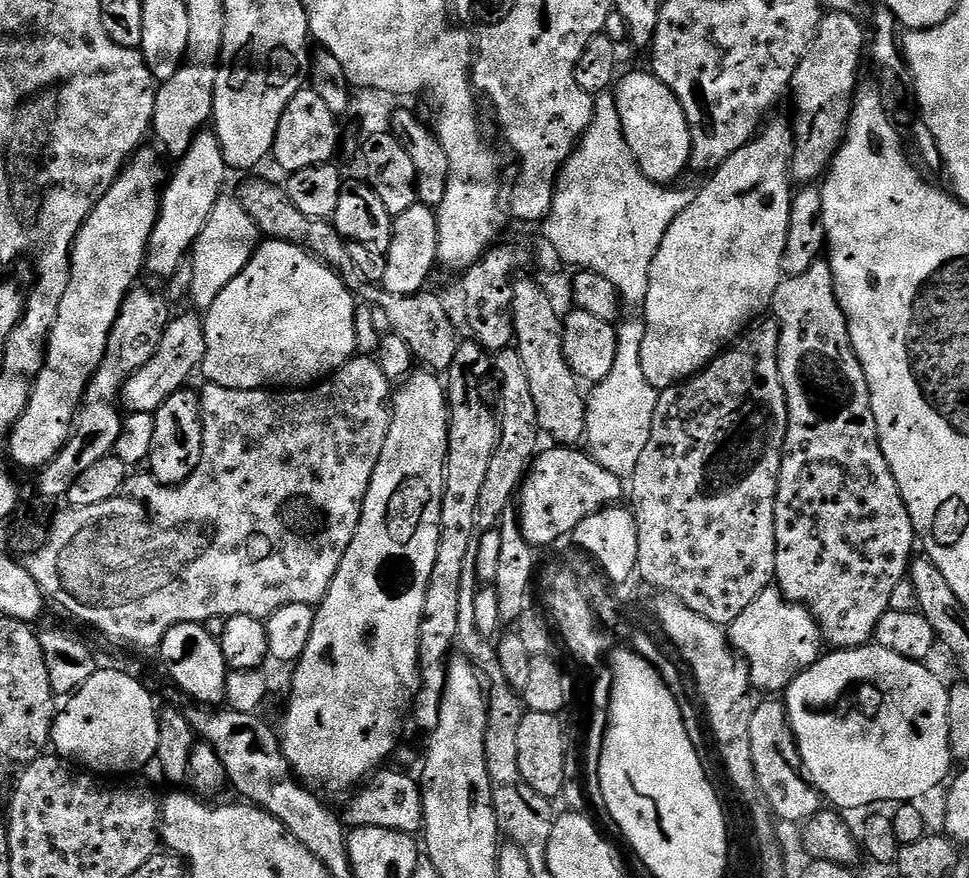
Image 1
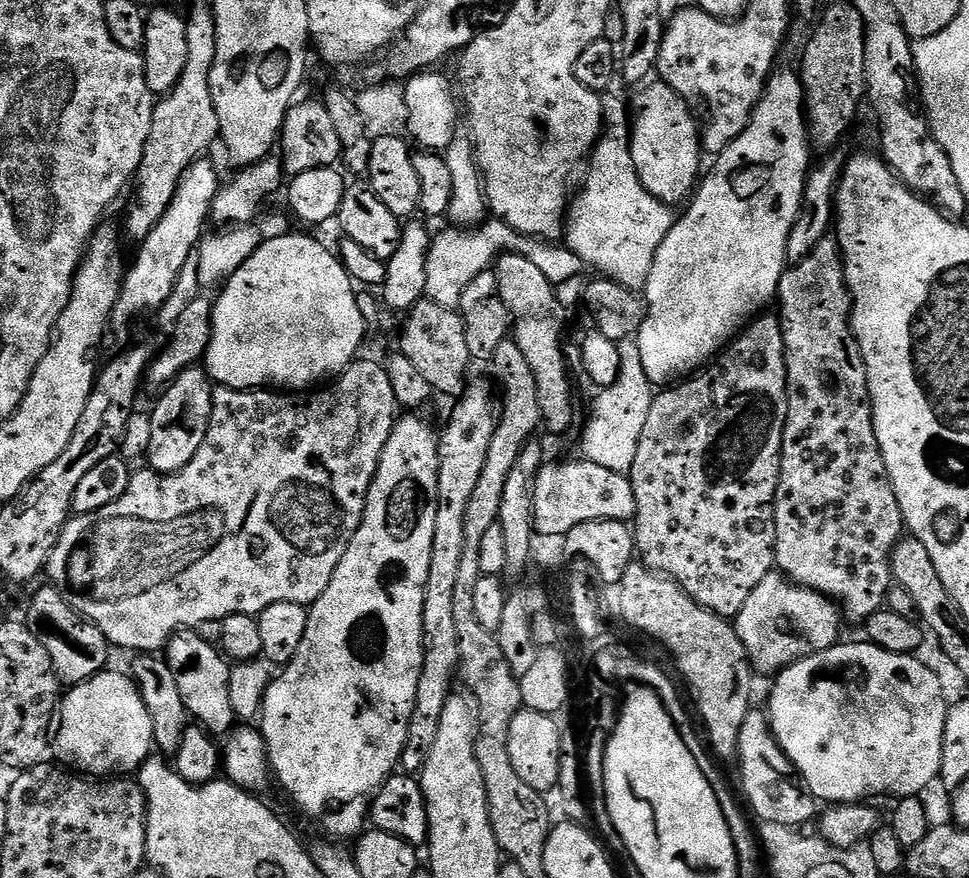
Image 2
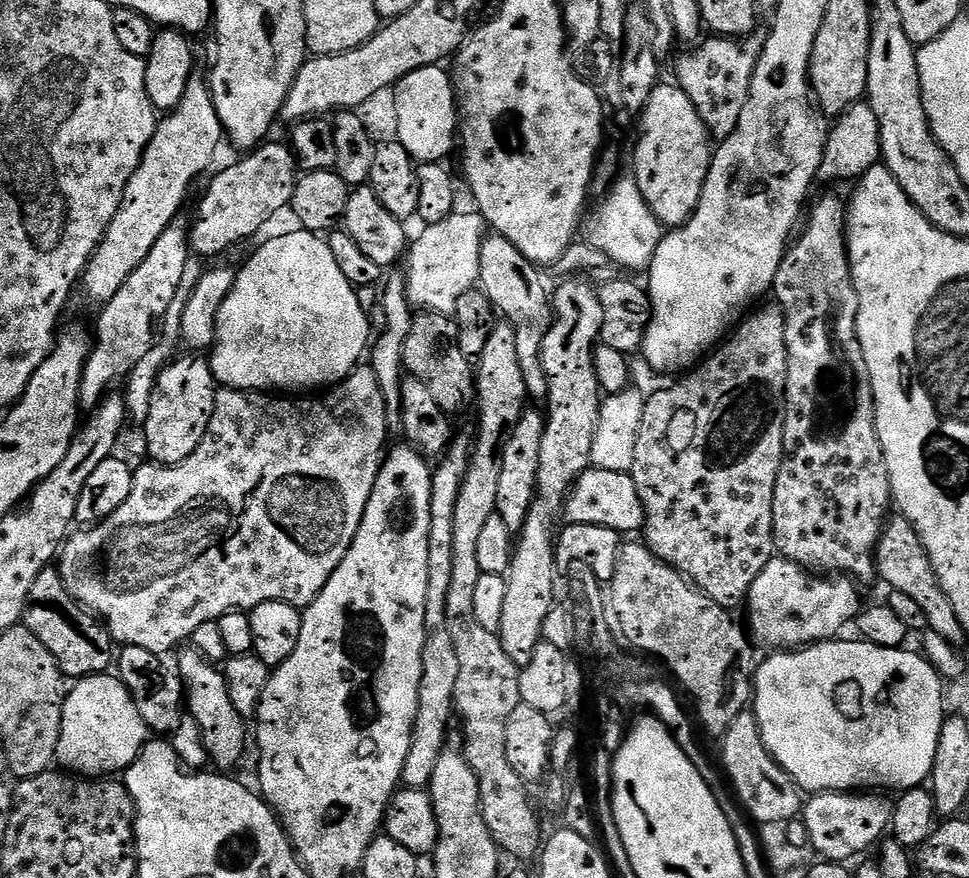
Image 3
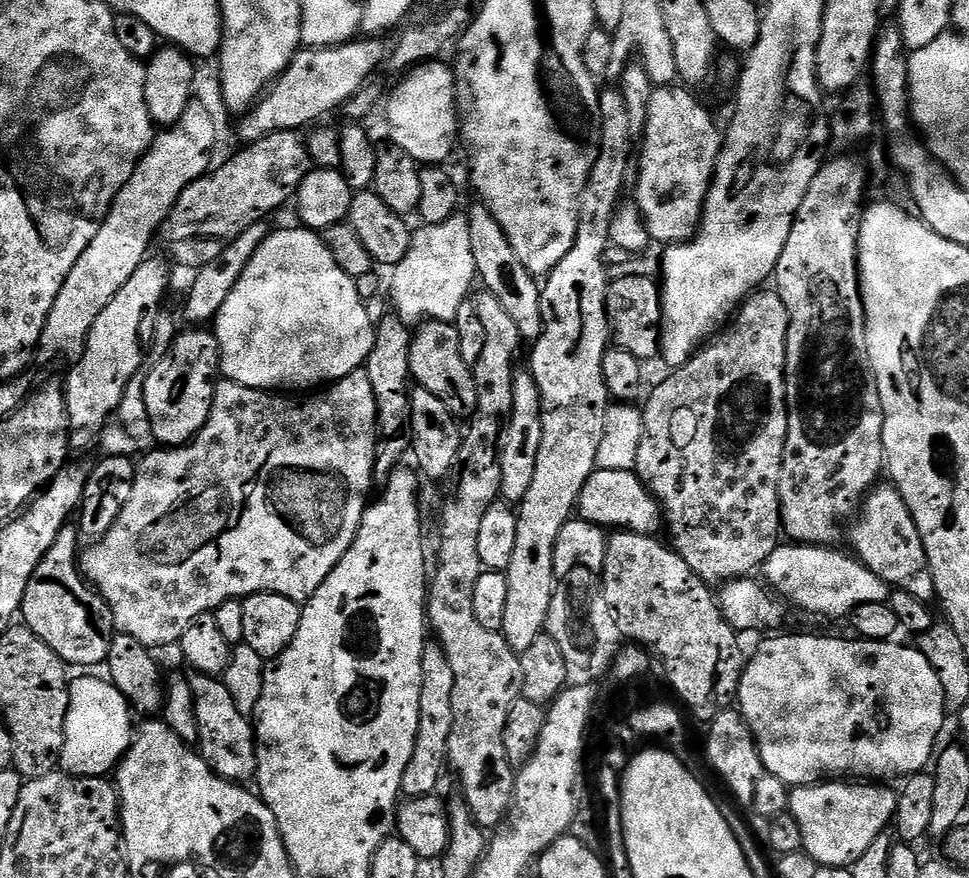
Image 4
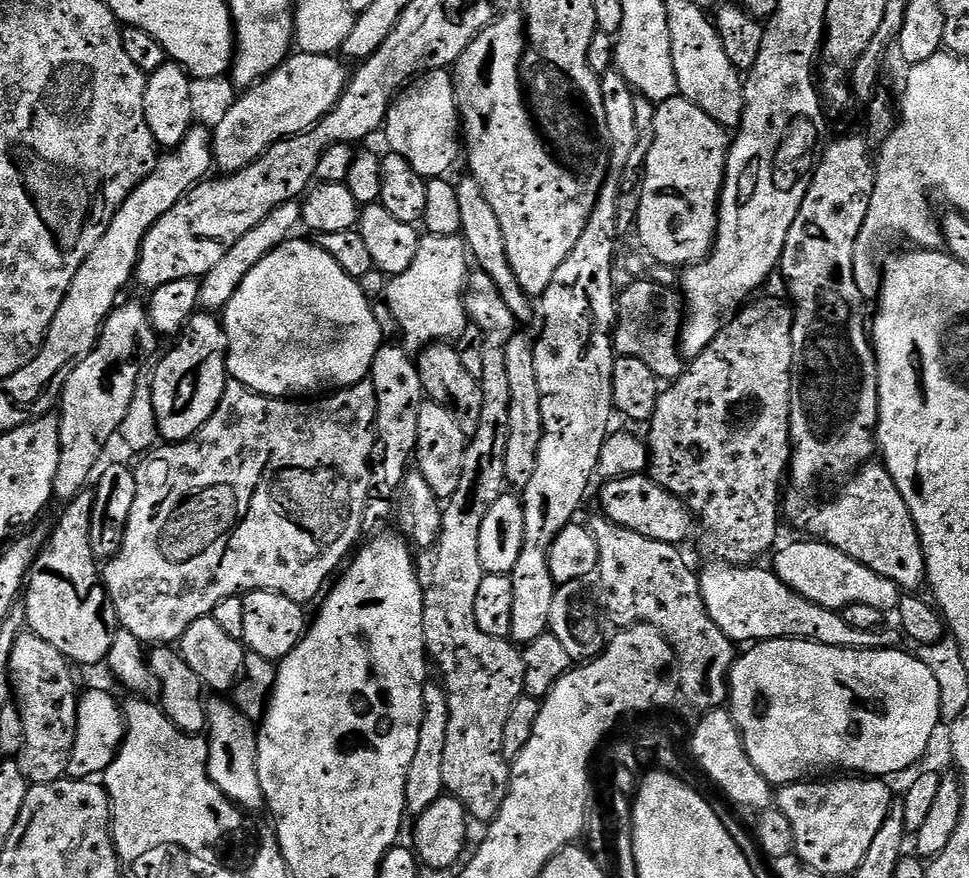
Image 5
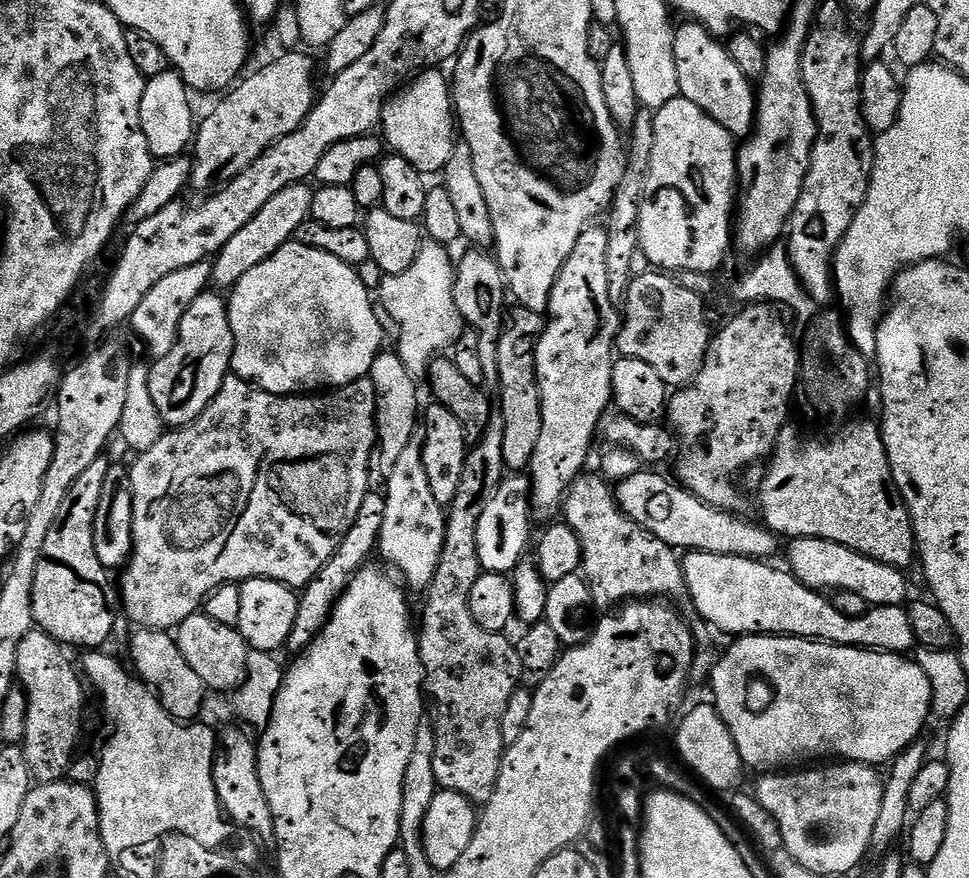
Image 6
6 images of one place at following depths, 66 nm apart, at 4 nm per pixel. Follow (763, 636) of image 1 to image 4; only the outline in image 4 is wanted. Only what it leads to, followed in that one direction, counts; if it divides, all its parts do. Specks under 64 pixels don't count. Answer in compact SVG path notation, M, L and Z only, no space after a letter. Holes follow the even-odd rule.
M781 542L776 545L774 554L766 558L763 579L767 587L791 607L793 604L804 612L829 616L832 620L839 616L851 617L852 612L866 602L885 603L890 595L888 584L860 563L855 555L836 551L840 550L832 546Z

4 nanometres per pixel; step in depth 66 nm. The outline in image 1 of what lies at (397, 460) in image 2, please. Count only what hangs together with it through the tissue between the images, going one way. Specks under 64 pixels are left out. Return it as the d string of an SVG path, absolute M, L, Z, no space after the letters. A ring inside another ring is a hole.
M431 370L413 371L395 389L390 434L386 438L386 446L382 446L378 466L374 466L374 474L370 478L368 493L360 511L358 530L338 566L338 574L334 574L334 582L330 582L330 590L316 608L310 643L306 646L302 658L294 665L296 673L292 676L292 693L288 696L288 709L284 712L284 729L279 729L278 732L280 743L284 746L284 757L288 759L289 766L301 781L309 785L321 784L324 788L355 789L361 781L377 771L387 761L384 759L395 750L396 743L400 740L400 731L404 728L404 715L407 712L409 715L416 699L416 692L420 689L420 623L422 606L426 602L426 586L430 582L430 573L434 571L434 558L438 558L438 538L444 501L444 464L448 461L448 418L446 384L437 373Z

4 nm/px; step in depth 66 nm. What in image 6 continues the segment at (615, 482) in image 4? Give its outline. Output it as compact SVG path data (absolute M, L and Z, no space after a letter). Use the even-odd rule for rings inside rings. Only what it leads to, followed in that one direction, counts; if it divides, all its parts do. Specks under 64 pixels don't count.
M641 470L630 474L624 480L615 485L614 493L616 502L621 510L642 530L650 530L654 538L662 538L671 548L677 550L691 550L693 552L709 552L710 554L726 554L727 556L741 556L751 560L767 561L779 550L781 541L775 532L771 532L763 523L747 524L744 520L739 520L739 515L725 512L723 508L716 508L712 504L707 504L704 500L699 500L693 492L681 486L675 479L667 480L664 476L659 476L656 470Z

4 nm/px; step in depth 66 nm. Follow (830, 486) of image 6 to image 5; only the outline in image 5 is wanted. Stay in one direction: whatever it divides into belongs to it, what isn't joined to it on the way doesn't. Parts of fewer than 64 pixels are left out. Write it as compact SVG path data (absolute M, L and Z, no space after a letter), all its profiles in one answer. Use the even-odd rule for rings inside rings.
M865 463L853 480L846 481L833 500L806 509L800 520L808 527L809 537L850 554L862 566L870 566L874 574L890 578L901 590L919 589L916 587L926 580L926 562L914 518L887 468L883 463L872 463Z

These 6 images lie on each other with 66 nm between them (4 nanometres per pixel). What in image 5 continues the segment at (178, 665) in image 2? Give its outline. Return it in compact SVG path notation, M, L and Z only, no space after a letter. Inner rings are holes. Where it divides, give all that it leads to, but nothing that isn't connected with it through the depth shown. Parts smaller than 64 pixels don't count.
M216 694L206 704L206 739L208 741L208 776L230 798L238 807L247 810L249 813L259 813L259 808L265 807L264 795L258 782L258 766L256 765L256 738L258 735L257 725L236 708L231 699Z

